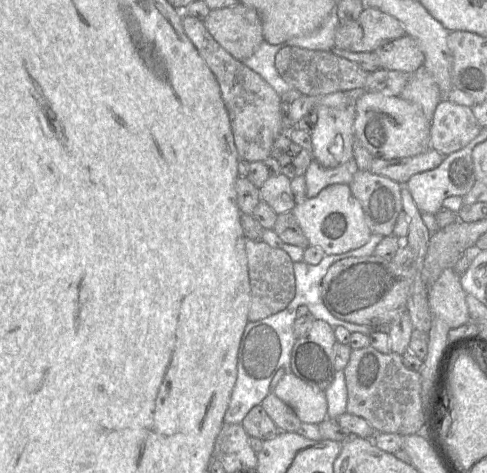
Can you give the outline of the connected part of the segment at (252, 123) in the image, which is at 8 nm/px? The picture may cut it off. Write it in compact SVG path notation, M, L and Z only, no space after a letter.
M186 16L182 18L182 26L220 87L238 157L249 163L264 161L270 156L276 138L286 132L280 115L281 96L259 74L226 52L210 35L203 22Z

